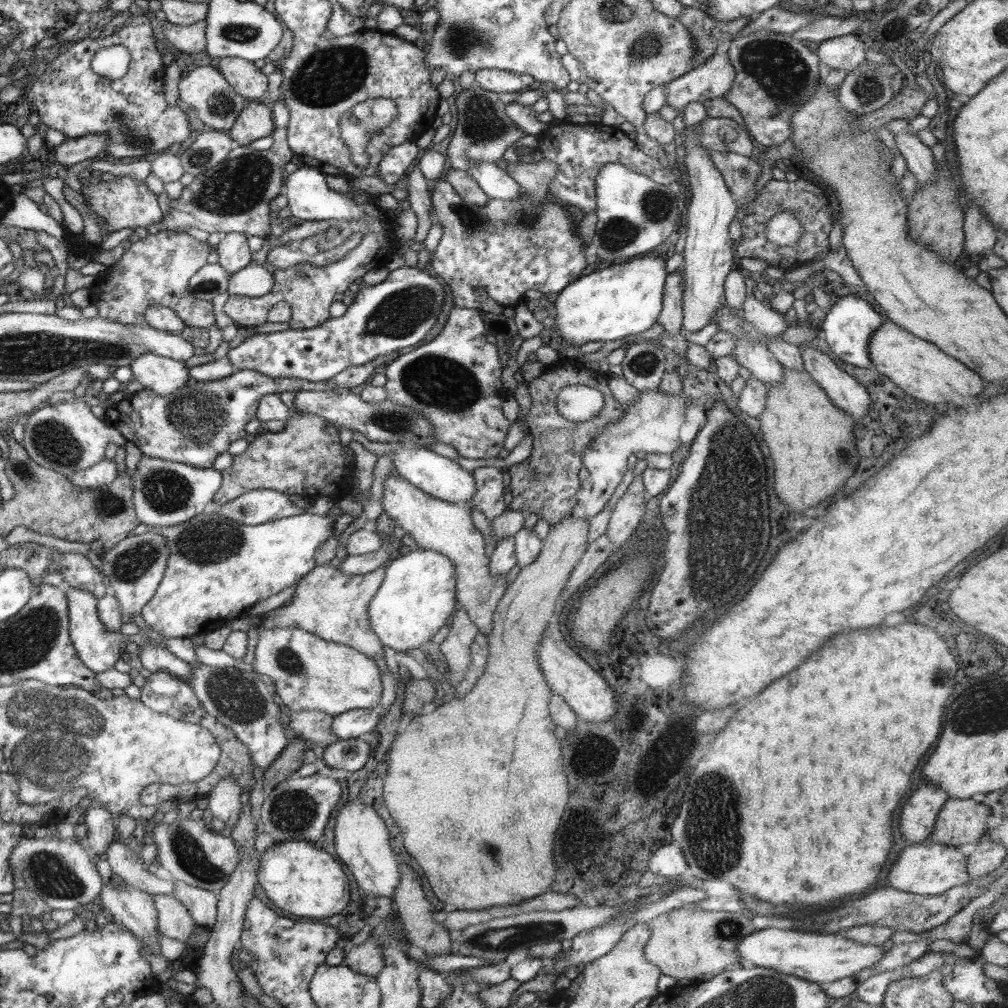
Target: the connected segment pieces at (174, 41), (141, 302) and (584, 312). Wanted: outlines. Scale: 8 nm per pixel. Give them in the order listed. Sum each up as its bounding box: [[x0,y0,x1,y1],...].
[[160,20,206,54],[89,230,215,328],[552,254,666,345]]

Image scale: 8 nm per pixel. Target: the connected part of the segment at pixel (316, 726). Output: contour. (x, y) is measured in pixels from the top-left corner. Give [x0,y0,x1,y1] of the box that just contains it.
[286,707,338,747]

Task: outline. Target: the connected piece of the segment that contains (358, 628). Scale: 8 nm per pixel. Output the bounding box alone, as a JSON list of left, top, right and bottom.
[259,564,386,659]

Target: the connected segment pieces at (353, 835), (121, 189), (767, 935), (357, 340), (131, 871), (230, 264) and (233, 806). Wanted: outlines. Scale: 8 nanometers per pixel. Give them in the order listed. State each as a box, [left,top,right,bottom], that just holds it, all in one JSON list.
[[333,803,401,897],[80,175,164,239],[737,927,886,983],[227,265,444,381],[104,839,175,896],[215,232,253,274],[208,777,243,832]]

